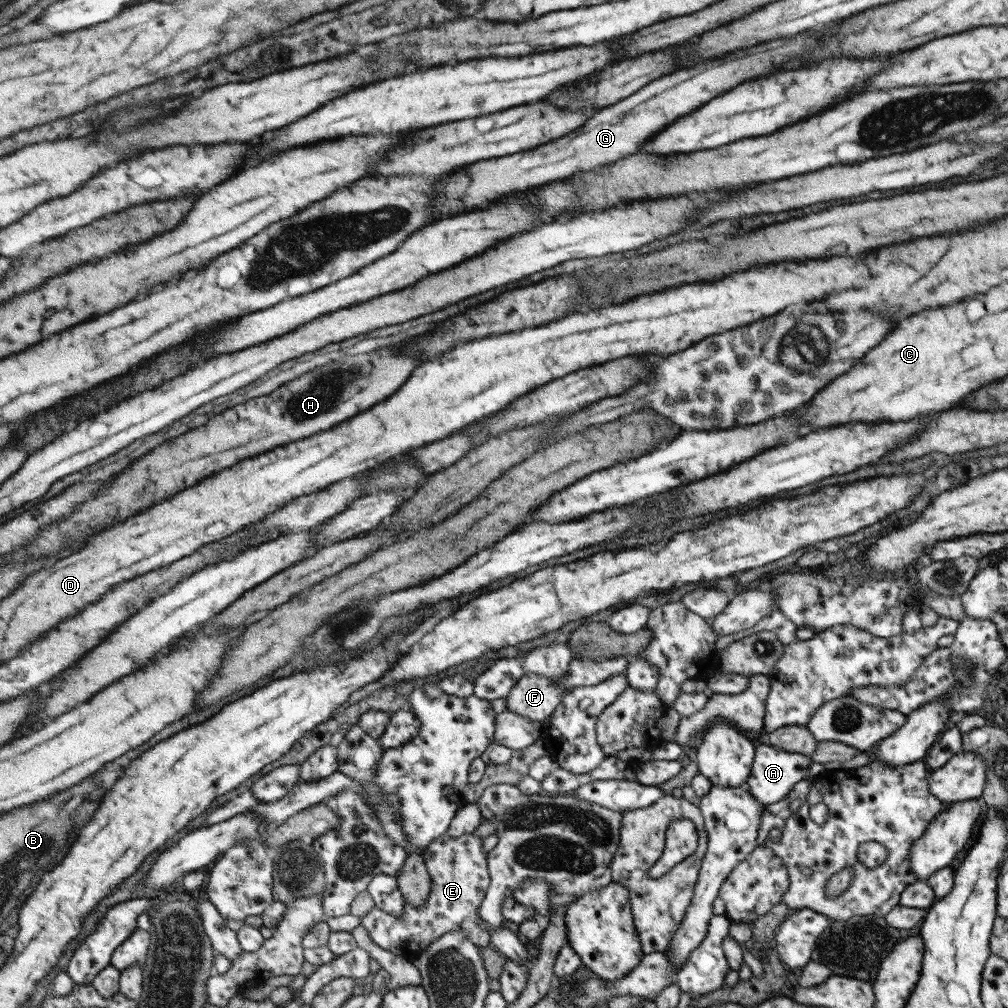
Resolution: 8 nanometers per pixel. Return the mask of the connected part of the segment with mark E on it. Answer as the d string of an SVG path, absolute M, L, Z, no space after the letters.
M472 832L463 834L457 838L451 838L444 833L432 840L429 846L424 848L423 863L426 872L429 874L430 885L429 894L422 905L416 906L414 912L410 910L400 917L393 916L390 912L385 912L382 908L375 907L367 916L360 917L361 926L368 932L370 939L374 938L381 948L395 952L399 956L404 956L409 950L422 951L430 942L447 934L448 932L462 932L462 935L477 948L482 949L489 946L491 940L488 932L480 925L480 920L476 915L478 906L484 897L486 888L489 884L487 869L487 853L481 851L481 838Z

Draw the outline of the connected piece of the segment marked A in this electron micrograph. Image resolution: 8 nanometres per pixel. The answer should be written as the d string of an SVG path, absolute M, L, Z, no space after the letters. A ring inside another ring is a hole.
M760 745L754 748L753 763L749 777L743 786L747 787L751 794L761 806L769 806L782 800L793 789L793 785L803 779L813 779L818 776L824 767L821 763L815 763L804 755L784 752L776 747Z

